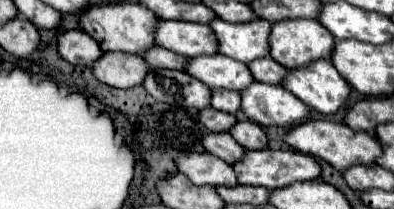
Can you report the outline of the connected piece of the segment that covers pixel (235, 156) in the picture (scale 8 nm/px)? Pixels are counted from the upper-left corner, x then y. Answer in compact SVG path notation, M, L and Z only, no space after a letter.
M208 133L202 143L208 153L224 159L230 165L238 163L238 159L242 159L246 153L246 149L240 143L236 143L230 133Z

